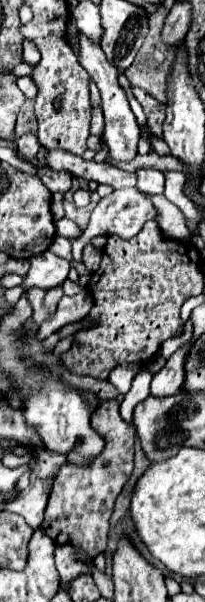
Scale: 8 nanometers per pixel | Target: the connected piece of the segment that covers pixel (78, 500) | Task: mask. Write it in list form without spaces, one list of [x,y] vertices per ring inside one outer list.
[[[117,400],[103,402],[95,412],[91,424],[105,438],[105,450],[89,466],[65,464],[59,470],[45,510],[45,520],[39,530],[45,532],[55,544],[71,542],[71,546],[79,546],[91,558],[95,558],[107,546],[109,518],[113,512],[115,498],[123,490],[133,470],[135,428],[121,418]]]

